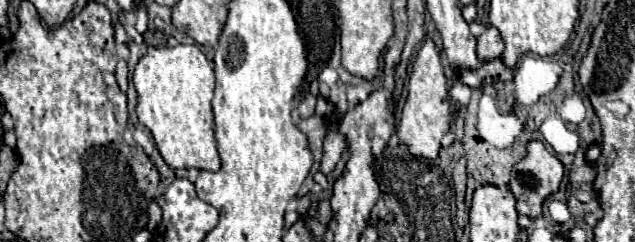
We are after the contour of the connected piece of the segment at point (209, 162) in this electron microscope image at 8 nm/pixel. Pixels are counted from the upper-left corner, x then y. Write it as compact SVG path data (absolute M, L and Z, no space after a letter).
M196 45L148 47L134 69L134 87L138 91L136 113L156 141L164 161L172 169L220 169L220 157L214 137L214 69Z

